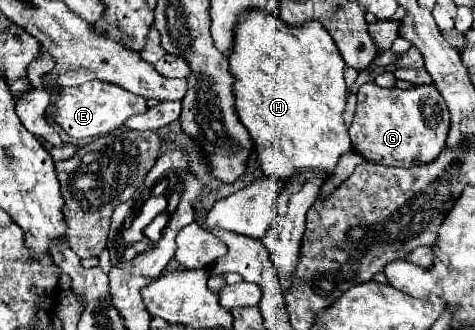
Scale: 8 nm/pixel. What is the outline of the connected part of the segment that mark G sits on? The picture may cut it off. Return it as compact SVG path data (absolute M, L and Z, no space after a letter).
M365 83L357 91L357 111L349 127L353 149L369 163L411 168L437 159L449 133L449 109L433 85L411 89L383 89Z

